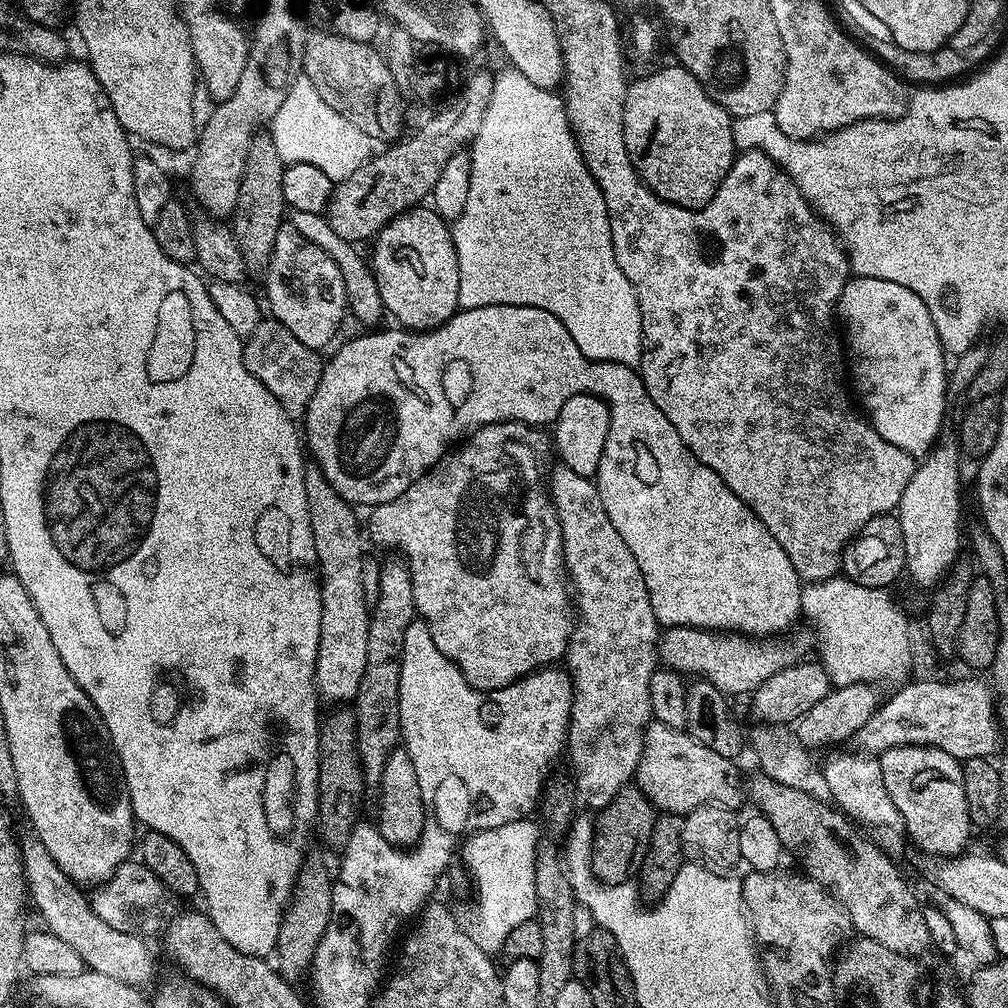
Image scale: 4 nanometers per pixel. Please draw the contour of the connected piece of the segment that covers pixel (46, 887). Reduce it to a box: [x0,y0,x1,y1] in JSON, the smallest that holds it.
[20,834,156,990]

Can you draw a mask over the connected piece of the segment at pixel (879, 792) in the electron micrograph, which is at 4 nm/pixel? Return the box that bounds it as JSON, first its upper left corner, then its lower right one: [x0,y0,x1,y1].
[822,750,901,829]

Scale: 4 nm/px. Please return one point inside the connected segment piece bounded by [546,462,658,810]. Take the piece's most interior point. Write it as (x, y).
(613, 652)

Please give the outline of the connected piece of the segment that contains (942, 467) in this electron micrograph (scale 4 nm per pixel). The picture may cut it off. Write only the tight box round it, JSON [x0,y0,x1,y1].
[896,441,962,589]

